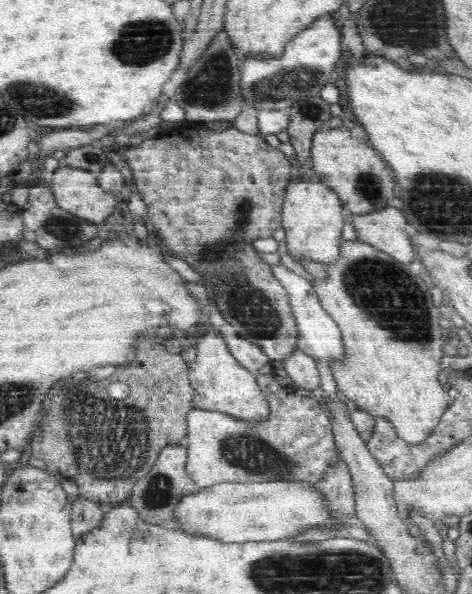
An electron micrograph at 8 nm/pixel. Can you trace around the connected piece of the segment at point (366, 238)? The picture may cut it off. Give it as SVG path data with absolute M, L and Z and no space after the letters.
M386 206L376 213L351 215L350 220L357 230L356 240L382 250L404 264L418 259L411 233L404 231L408 221L400 208Z

